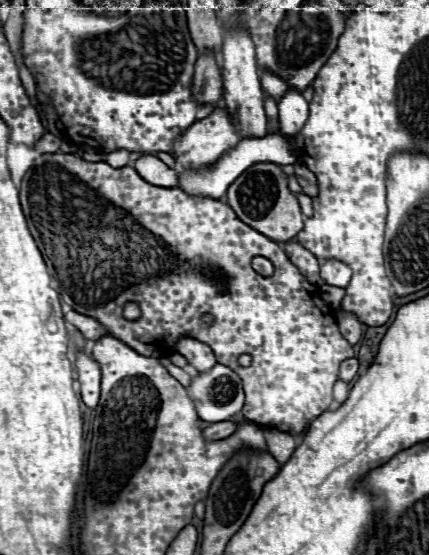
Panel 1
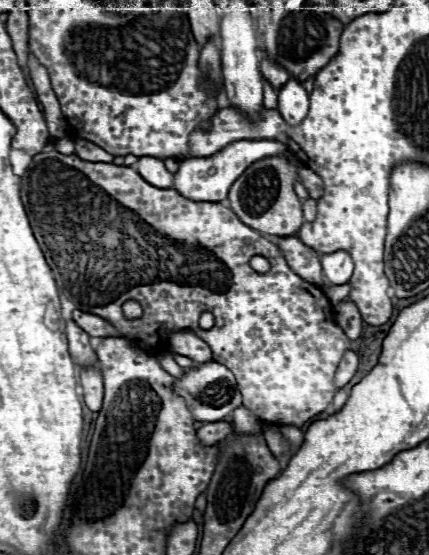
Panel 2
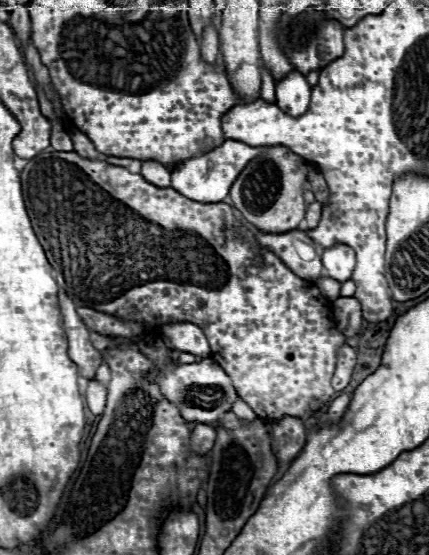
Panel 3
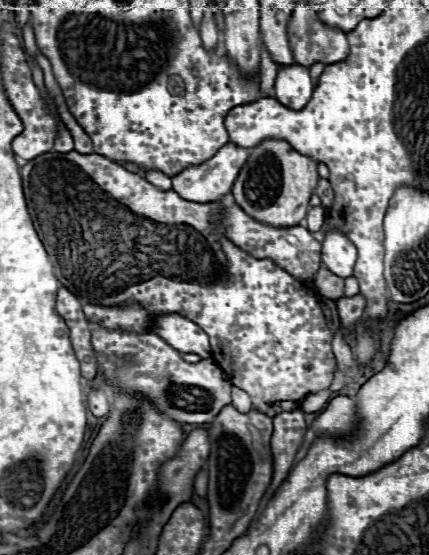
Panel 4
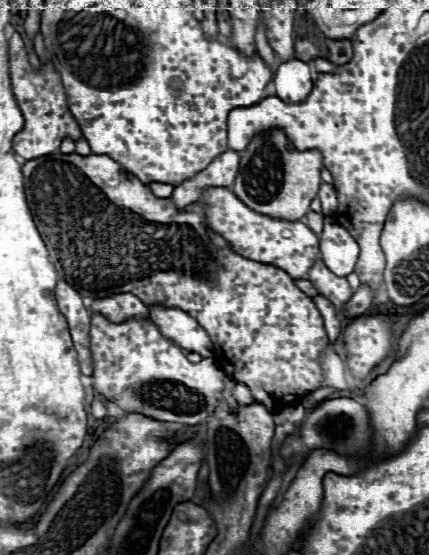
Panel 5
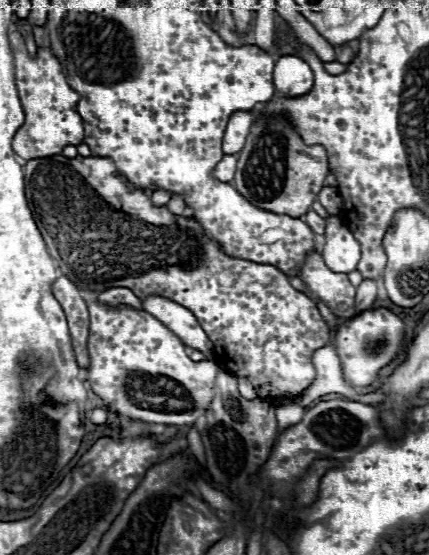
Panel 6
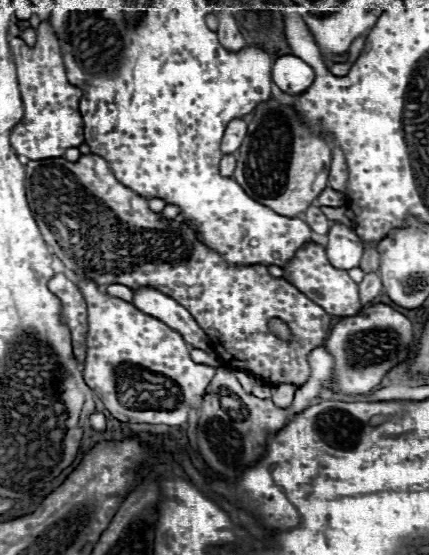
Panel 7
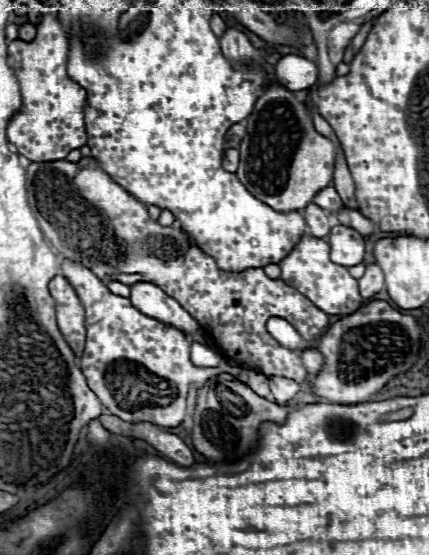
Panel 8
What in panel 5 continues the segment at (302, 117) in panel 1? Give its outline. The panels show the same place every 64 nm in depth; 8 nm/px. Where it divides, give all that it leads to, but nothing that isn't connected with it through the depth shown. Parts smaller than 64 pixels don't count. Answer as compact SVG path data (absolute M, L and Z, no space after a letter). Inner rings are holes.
M292 58L278 66L274 74L276 96L284 102L302 102L312 90L312 74L306 62Z

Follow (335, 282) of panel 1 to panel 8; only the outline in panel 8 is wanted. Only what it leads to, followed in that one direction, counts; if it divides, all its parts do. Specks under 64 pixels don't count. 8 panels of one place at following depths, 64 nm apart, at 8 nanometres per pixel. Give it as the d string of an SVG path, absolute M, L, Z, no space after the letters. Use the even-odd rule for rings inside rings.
M334 226L330 232L330 258L340 266L356 266L364 260L364 238L348 228Z

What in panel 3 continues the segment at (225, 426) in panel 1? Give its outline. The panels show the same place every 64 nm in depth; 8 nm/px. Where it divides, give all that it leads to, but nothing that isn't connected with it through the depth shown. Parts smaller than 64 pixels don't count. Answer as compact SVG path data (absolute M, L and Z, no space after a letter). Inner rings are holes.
M198 424L192 430L192 440L190 440L190 448L192 452L196 452L198 456L208 454L208 450L214 446L216 440L216 428L208 426L208 424Z

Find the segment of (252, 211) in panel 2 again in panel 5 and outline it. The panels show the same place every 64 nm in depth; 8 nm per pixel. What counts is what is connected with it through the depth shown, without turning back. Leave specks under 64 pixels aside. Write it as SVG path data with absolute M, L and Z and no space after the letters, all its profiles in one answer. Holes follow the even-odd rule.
M270 128L258 132L248 148L242 152L236 182L232 186L234 194L252 210L284 220L300 220L308 214L310 202L316 198L322 184L320 172L324 168L320 150L300 152L280 128Z

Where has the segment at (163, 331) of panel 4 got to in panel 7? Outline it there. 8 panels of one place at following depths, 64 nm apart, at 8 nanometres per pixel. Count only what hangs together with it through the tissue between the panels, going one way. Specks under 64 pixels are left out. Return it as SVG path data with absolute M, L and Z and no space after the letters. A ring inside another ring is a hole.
M138 288L138 290L134 290L132 304L136 308L140 308L142 312L146 312L148 316L154 316L160 322L164 322L166 326L180 332L182 338L188 344L192 344L194 348L202 348L206 352L212 352L208 336L204 334L204 330L200 328L188 310L178 304L176 300L172 300L170 296L164 296L160 290Z

